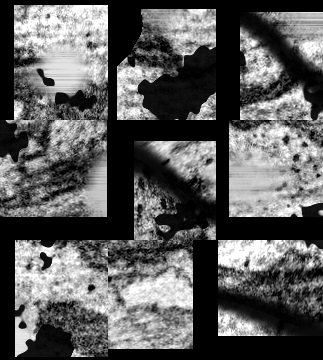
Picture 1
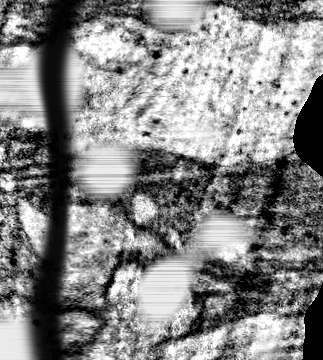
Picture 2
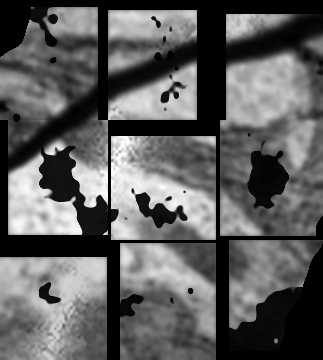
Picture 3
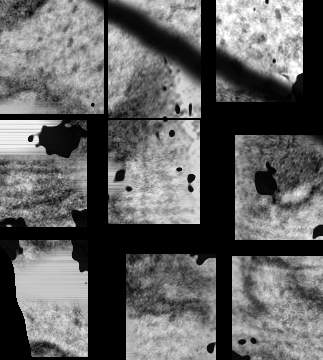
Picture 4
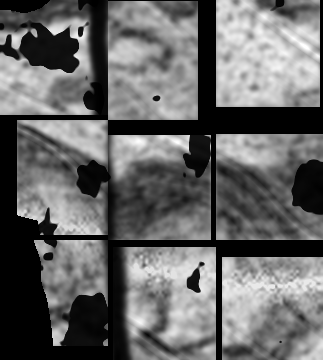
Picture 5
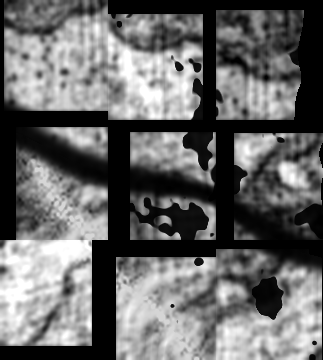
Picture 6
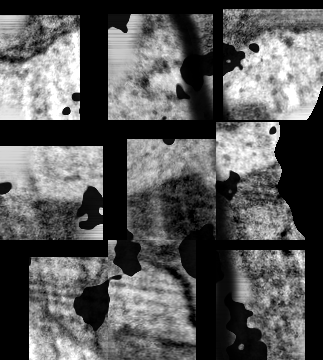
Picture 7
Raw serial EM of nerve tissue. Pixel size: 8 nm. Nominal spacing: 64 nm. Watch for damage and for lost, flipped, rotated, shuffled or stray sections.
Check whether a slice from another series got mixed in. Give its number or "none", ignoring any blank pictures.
none

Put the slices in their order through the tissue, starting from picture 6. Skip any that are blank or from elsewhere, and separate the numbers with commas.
6, 4, 5, 7, 1, 3, 2

